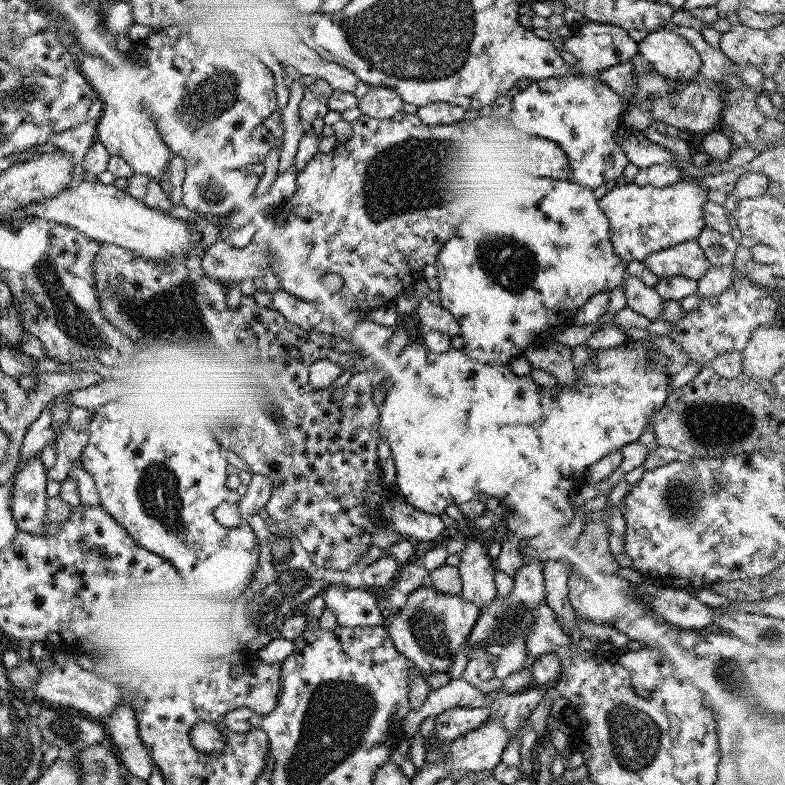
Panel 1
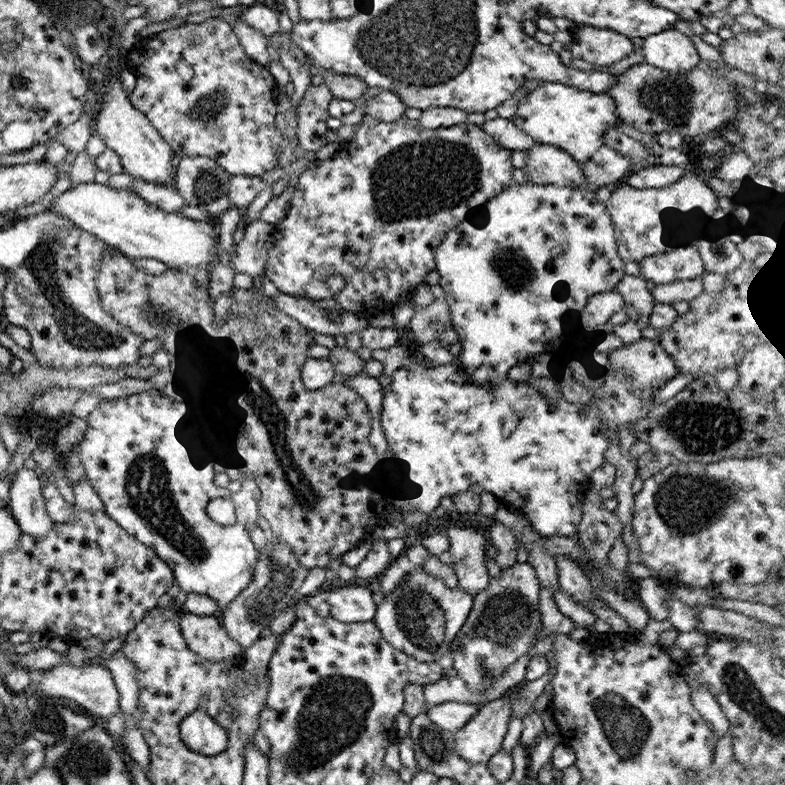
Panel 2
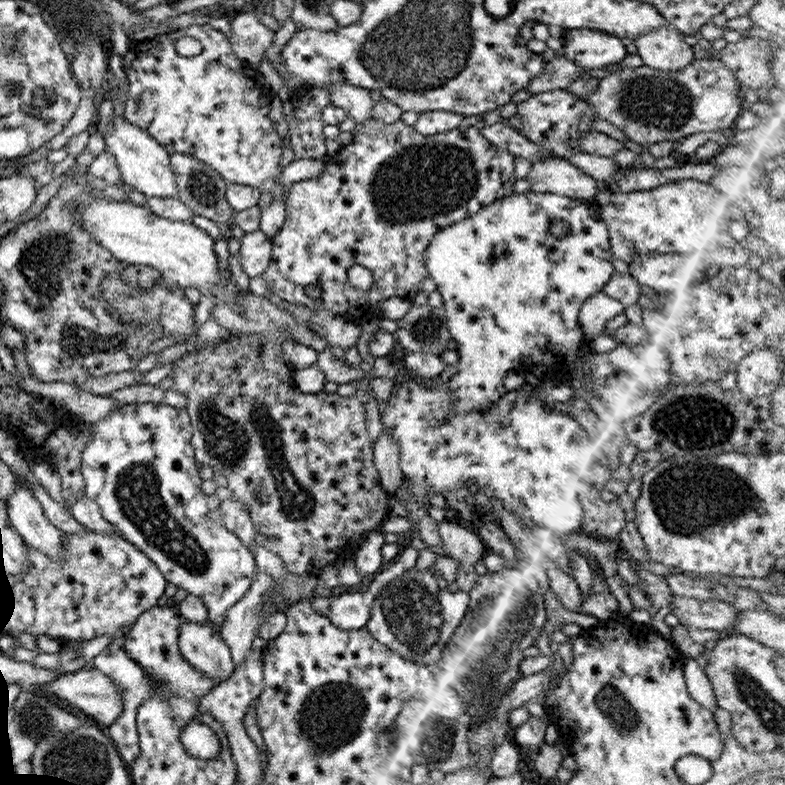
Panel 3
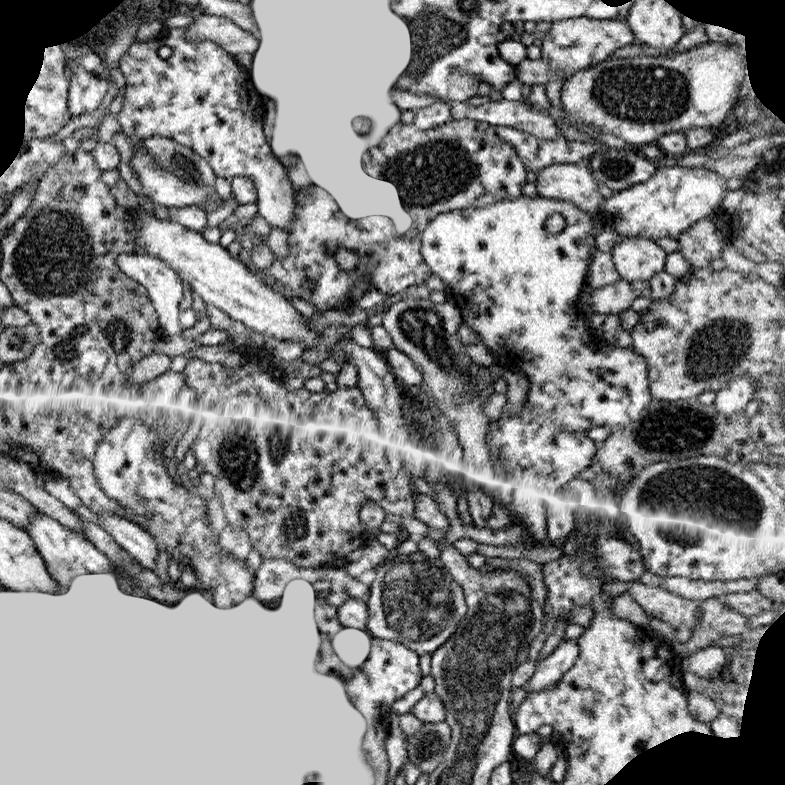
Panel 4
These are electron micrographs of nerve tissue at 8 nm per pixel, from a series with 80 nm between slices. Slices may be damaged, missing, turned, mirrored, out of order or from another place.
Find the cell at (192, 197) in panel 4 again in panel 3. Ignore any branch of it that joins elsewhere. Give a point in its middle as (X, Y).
(144, 165)

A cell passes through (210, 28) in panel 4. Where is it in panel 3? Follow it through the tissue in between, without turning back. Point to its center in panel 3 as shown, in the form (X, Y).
(250, 38)

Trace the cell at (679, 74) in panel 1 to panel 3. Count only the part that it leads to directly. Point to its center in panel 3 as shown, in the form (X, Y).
(662, 48)

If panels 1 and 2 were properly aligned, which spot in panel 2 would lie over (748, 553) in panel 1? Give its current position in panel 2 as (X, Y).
(752, 557)

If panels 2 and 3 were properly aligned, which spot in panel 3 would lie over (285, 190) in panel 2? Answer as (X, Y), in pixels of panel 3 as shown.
(282, 195)

